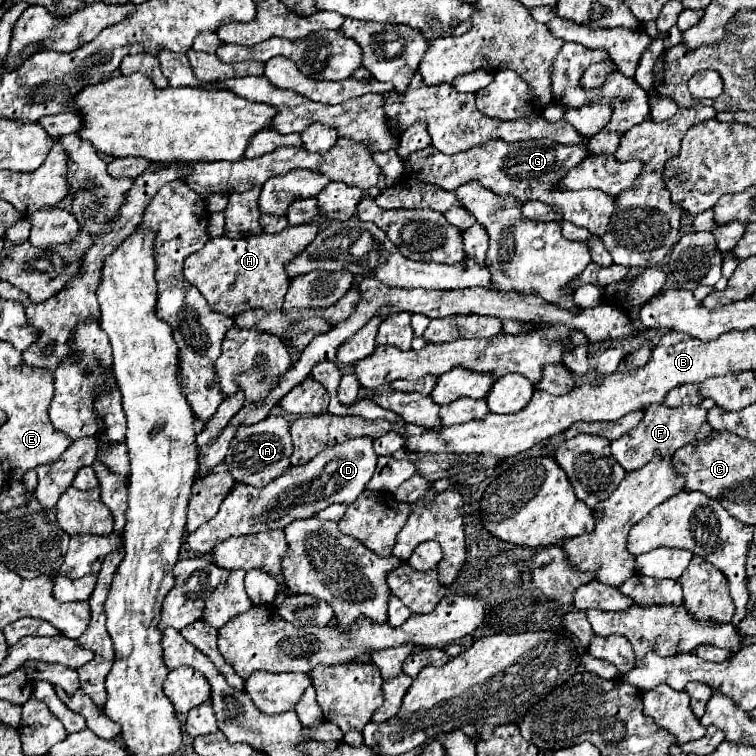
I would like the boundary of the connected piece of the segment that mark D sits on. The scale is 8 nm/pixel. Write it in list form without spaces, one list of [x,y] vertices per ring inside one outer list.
[[[353,438],[325,452],[317,454],[311,462],[303,466],[291,466],[289,472],[267,484],[265,488],[253,488],[245,484],[235,484],[235,488],[225,496],[219,512],[209,522],[201,524],[195,532],[187,536],[191,550],[207,554],[221,540],[231,536],[245,536],[257,532],[279,530],[299,518],[311,518],[319,510],[331,506],[333,502],[351,504],[365,490],[377,466],[377,454],[373,452],[373,440]]]

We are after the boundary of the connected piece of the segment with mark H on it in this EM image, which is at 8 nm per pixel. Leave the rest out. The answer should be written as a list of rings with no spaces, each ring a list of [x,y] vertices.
[[[317,224],[287,226],[277,234],[259,234],[249,238],[231,240],[225,236],[211,238],[207,244],[185,258],[185,278],[203,294],[215,312],[237,316],[247,308],[263,308],[267,312],[279,310],[283,306],[289,278],[285,274],[285,264],[299,256],[309,242],[317,236]]]

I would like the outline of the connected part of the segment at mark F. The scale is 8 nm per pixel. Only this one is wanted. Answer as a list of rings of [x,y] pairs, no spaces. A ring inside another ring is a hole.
[[[653,404],[653,408],[645,410],[643,420],[637,424],[637,428],[631,428],[625,436],[611,442],[611,454],[613,458],[627,470],[643,468],[647,462],[651,462],[659,454],[673,454],[681,446],[693,442],[699,438],[699,432],[709,434],[709,422],[707,422],[707,410],[703,406],[681,406],[681,408],[669,408],[665,404]]]

